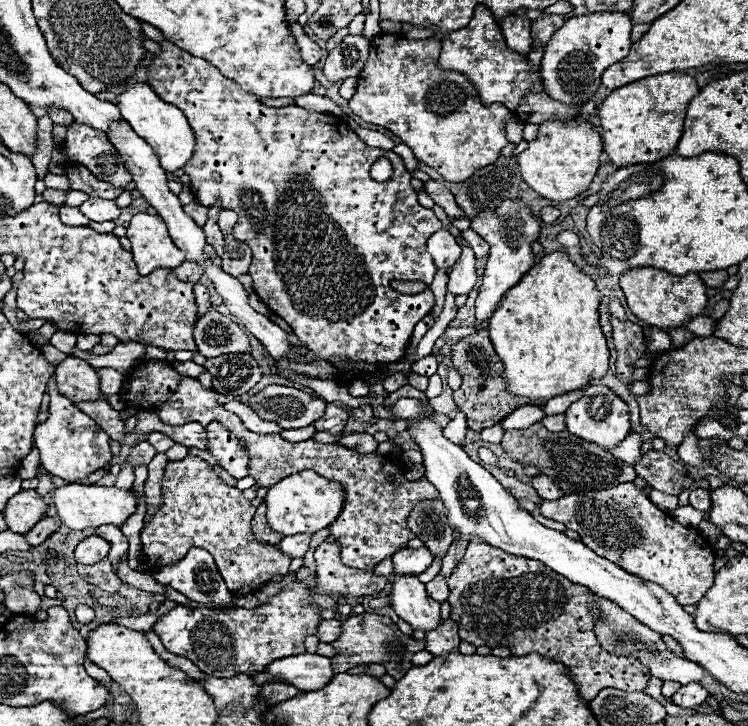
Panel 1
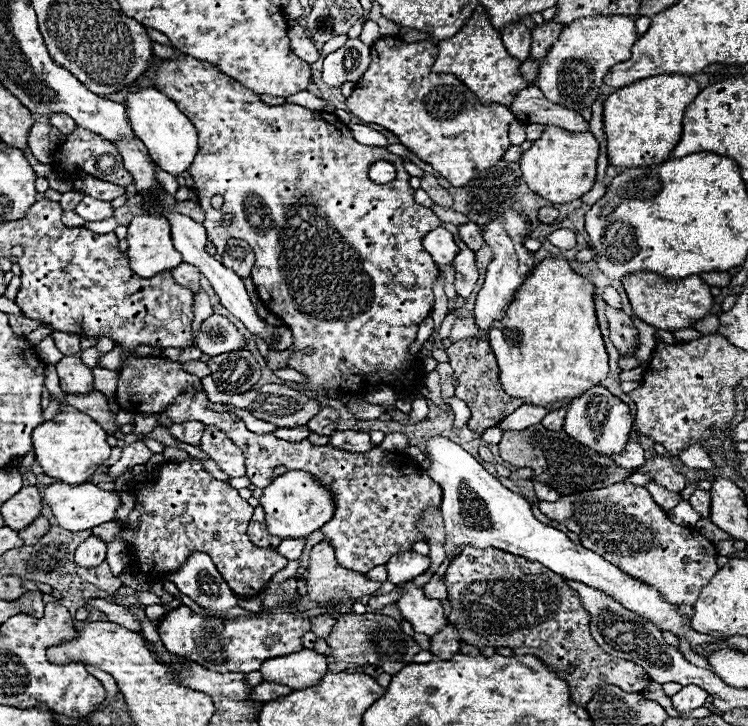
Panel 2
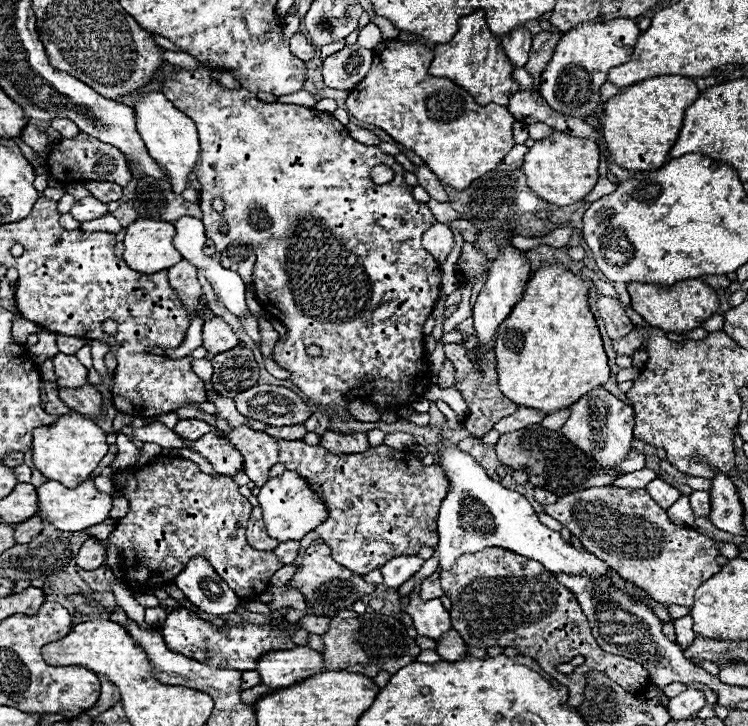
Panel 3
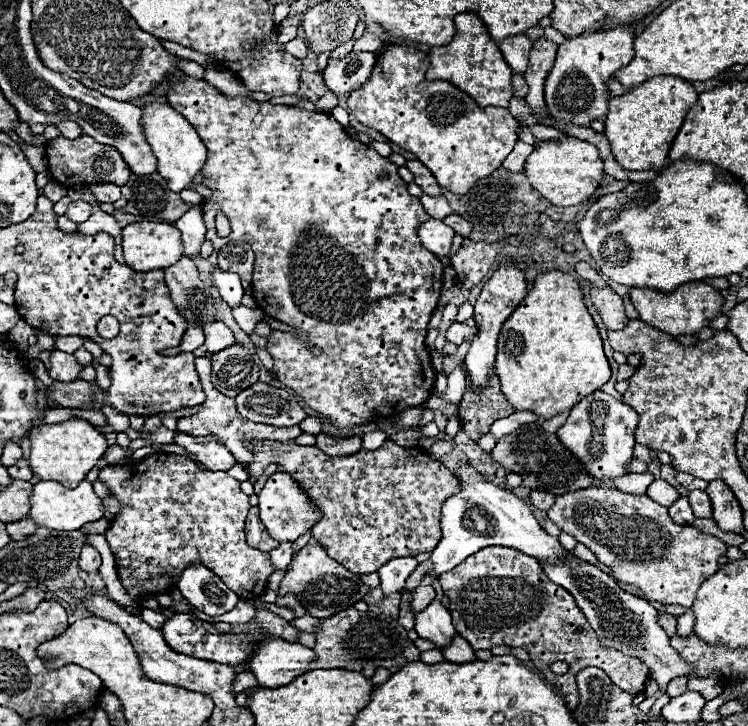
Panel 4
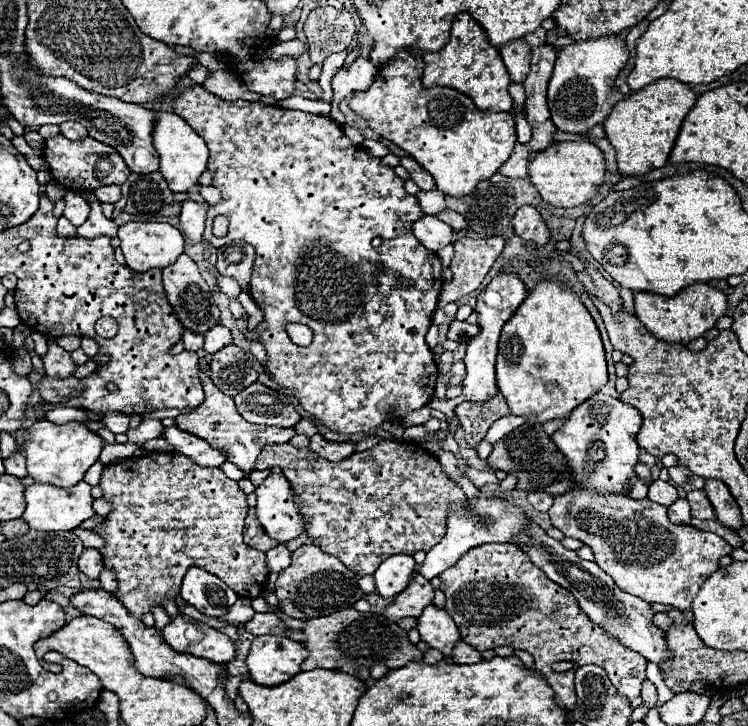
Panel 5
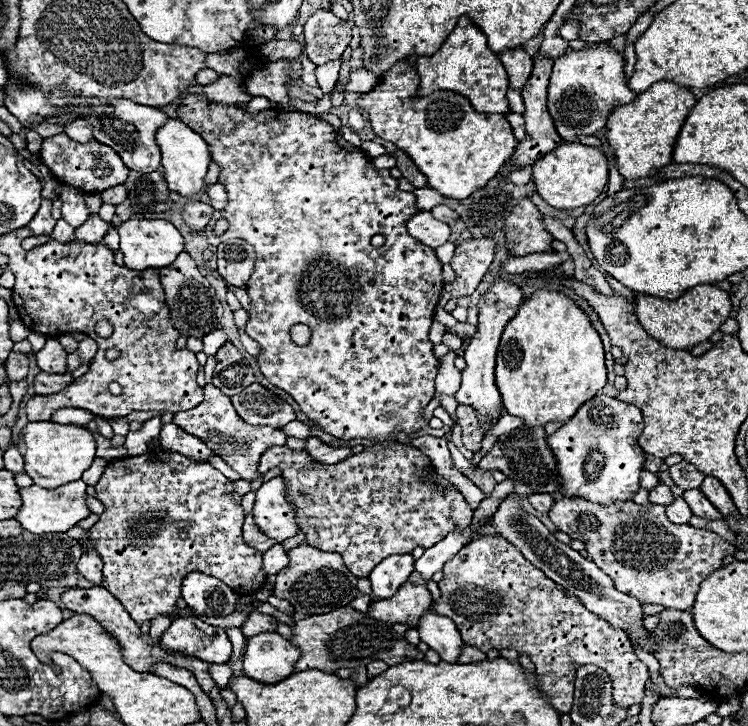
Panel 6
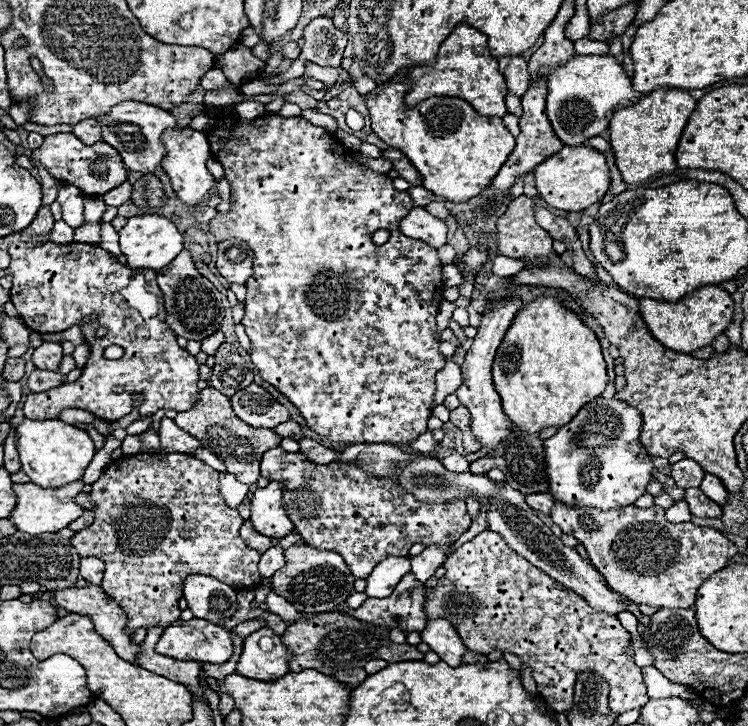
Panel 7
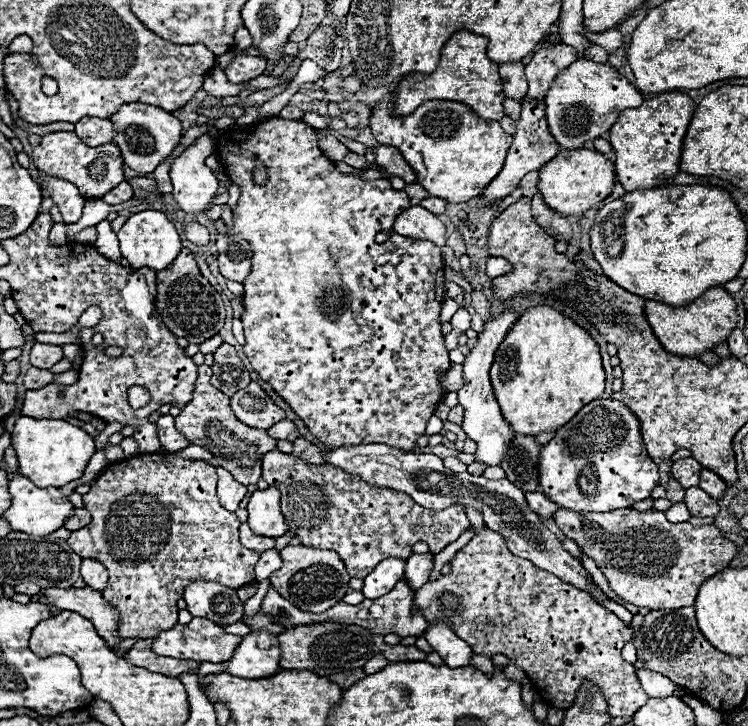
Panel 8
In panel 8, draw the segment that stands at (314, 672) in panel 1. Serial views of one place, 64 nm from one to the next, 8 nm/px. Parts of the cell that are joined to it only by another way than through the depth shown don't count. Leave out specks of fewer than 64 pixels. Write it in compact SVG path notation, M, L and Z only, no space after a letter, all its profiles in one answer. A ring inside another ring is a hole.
M260 628L242 638L234 656L226 662L228 672L240 678L270 678L282 672L276 634Z

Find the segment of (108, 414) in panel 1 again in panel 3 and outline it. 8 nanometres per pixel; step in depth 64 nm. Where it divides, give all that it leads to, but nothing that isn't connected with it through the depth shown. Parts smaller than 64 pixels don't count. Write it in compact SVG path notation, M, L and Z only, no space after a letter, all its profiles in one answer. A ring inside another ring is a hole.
M92 384L84 388L76 388L76 390L60 388L58 396L66 406L74 408L76 412L84 416L106 416L102 412L102 394Z

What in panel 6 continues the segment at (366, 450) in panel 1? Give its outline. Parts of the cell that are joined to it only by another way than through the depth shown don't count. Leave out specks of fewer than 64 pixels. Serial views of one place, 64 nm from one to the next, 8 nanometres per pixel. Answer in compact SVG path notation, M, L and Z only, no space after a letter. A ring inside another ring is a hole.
M316 436L308 438L306 450L310 452L310 456L314 460L320 460L322 464L338 464L338 462L342 462L342 460L346 460L350 456L350 448L348 446L340 446L340 448L328 446L320 438L316 438Z

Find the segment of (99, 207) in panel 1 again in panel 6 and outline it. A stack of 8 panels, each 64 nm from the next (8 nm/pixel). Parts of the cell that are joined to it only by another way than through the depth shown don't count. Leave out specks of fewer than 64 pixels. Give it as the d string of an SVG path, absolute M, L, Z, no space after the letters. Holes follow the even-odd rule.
M64 186L60 200L64 202L62 218L68 220L68 224L72 224L74 228L82 226L88 218L88 206L84 202L84 192L80 192L78 188L72 188L72 186Z

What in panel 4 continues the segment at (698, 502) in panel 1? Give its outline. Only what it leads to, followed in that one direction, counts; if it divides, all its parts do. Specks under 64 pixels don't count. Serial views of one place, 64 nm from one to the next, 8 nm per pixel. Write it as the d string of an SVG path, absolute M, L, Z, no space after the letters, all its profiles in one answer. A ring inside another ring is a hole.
M692 490L688 498L690 498L690 506L692 506L696 518L712 518L710 498L704 490Z

